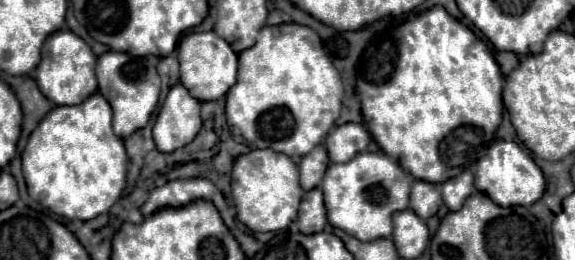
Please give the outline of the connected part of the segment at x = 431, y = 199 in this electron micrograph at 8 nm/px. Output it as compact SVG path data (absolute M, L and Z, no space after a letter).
M415 180L413 188L411 188L411 204L409 208L419 214L419 218L427 220L429 216L435 216L439 206L443 204L439 186L423 182L423 180Z

